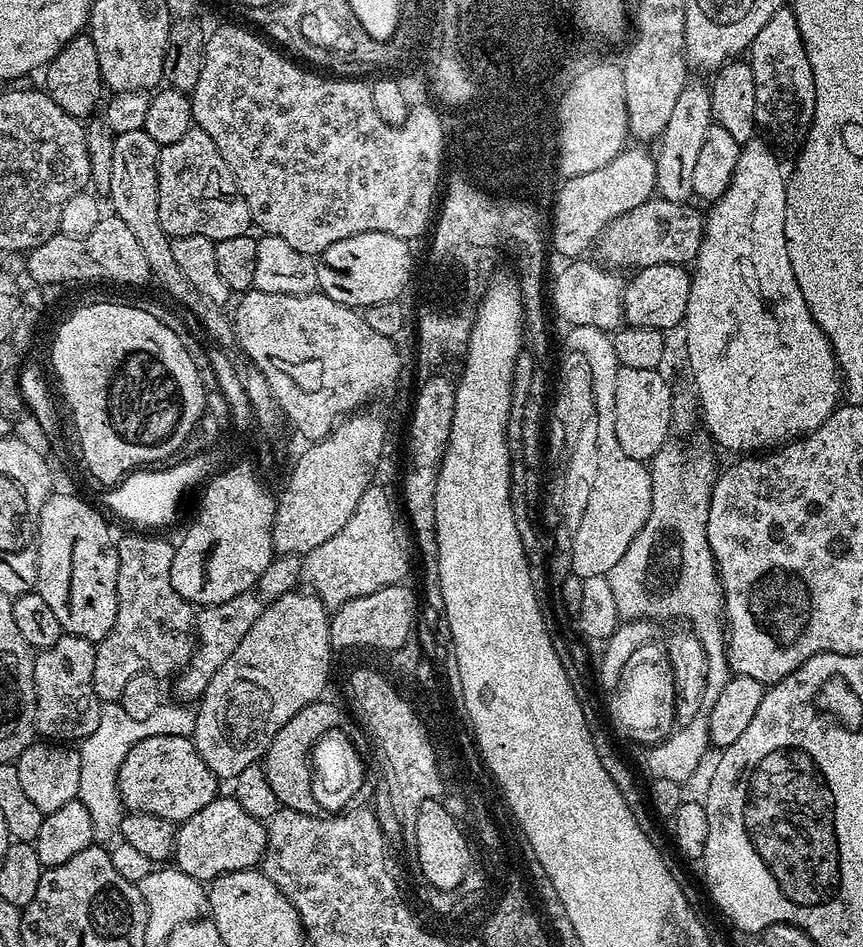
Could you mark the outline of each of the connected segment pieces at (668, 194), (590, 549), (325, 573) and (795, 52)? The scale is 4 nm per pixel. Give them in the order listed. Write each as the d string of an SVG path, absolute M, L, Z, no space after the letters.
M685 83L682 94L678 94L678 102L674 102L674 110L666 122L666 130L658 137L656 158L656 192L663 199L687 201L693 195L694 165L698 162L698 150L706 136L706 130L713 123L710 110L710 94L708 84Z
M594 326L569 327L567 332L567 347L586 354L586 360L590 364L592 385L594 386L594 406L597 416L600 417L600 458L597 468L600 479L595 480L595 491L592 491L591 504L588 506L583 527L580 528L579 536L576 538L575 559L570 564L571 575L579 576L581 580L585 580L595 576L607 576L608 571L618 562L618 558L622 558L622 554L626 554L626 550L632 539L638 534L638 530L642 530L652 509L652 475L641 461L630 458L630 454L626 454L626 450L622 450L622 442L618 442L618 434L616 433L616 374L618 365L611 335L605 329Z
M370 486L358 498L354 514L346 521L346 526L310 550L302 560L302 580L315 595L324 601L325 608L335 610L344 602L382 590L391 584L407 581L408 544L410 548L410 528L398 507L397 501L384 488Z
M791 7L778 9L774 18L758 30L758 38L754 38L750 49L750 63L754 74L757 129L761 133L769 132L780 144L795 145L812 124L816 95L810 62Z

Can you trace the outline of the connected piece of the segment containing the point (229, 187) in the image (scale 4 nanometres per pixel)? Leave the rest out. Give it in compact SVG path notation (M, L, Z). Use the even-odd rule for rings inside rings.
M193 126L178 142L161 147L158 162L158 222L162 222L162 230L170 237L201 236L217 241L222 238L238 238L245 235L253 227L252 215L246 206L246 198L238 190L234 182L234 174L230 174L230 166L226 166L226 158L218 154L218 146L214 146L214 138L202 129Z

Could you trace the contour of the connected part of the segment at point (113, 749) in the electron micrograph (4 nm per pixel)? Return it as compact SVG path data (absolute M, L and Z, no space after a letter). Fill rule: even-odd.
M104 702L100 705L100 717L98 727L90 738L79 741L78 751L82 762L82 774L78 778L78 799L82 806L86 806L86 811L90 813L90 822L94 824L94 837L103 836L104 824L118 822L123 818L126 811L120 803L120 792L118 791L118 770L130 754L130 750L142 738L154 738L162 734L171 736L191 737L194 726L196 725L196 714L191 707L177 706L175 703L165 702L150 714L150 718L130 718L126 710L122 710L119 702Z

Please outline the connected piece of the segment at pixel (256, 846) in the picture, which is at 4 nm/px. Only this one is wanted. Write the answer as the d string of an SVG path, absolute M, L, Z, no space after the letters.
M217 795L210 806L202 806L198 814L186 818L176 829L176 844L172 847L175 867L181 868L190 878L201 882L217 880L222 874L230 874L238 870L256 868L264 859L266 842L268 841L268 830L263 820L256 820L231 795Z

